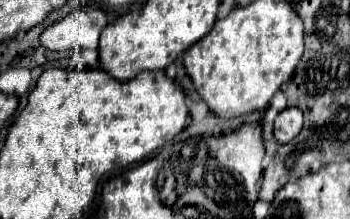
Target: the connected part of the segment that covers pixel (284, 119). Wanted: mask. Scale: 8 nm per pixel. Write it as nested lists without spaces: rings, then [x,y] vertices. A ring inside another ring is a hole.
[[[285,108],[277,118],[275,118],[275,140],[279,144],[291,142],[303,128],[303,112],[299,108]]]

